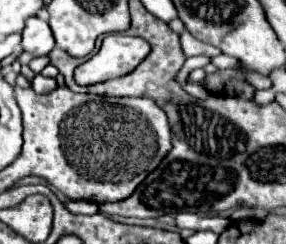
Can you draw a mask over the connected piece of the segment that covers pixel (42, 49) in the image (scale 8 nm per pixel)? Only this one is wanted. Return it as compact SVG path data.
M28 18L22 32L22 48L34 56L46 56L54 50L54 36L48 22L40 18Z

